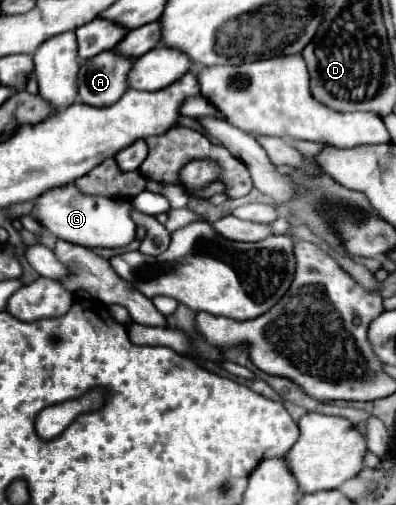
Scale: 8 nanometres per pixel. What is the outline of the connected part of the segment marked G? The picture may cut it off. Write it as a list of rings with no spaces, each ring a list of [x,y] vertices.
[[[64,184],[44,192],[34,202],[32,216],[44,230],[66,242],[76,242],[88,248],[122,248],[134,240],[134,220],[130,216],[130,202],[106,200],[102,196],[84,196],[74,184]]]

